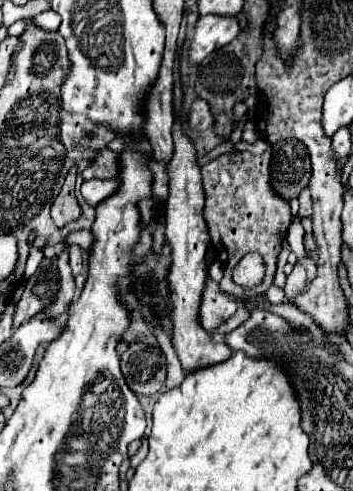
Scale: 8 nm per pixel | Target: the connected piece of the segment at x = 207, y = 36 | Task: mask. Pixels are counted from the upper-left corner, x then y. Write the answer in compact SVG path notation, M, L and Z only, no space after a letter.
M201 16L191 40L189 60L199 64L207 54L233 42L239 34L241 26L237 16Z

